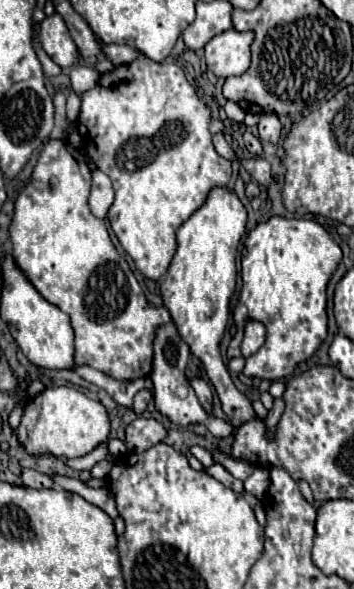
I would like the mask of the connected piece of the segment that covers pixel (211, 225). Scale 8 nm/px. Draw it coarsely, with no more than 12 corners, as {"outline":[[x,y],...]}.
{"outline":[[227,187],[177,229],[163,303],[233,427],[257,417],[219,355],[247,209]]}

